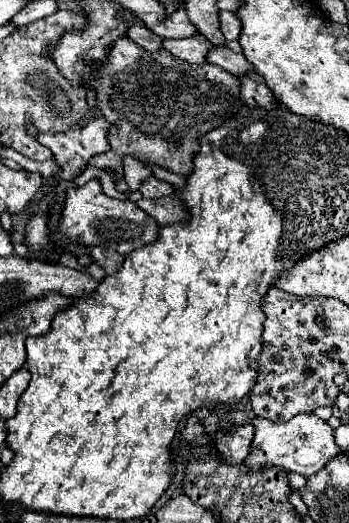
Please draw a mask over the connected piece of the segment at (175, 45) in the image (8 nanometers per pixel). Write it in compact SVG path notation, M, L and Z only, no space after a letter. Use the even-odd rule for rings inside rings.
M197 34L193 38L181 38L181 40L173 40L173 38L163 40L163 48L167 48L173 56L177 56L181 60L187 60L191 64L203 64L205 56L207 56L207 50L211 46L213 44L201 34Z

